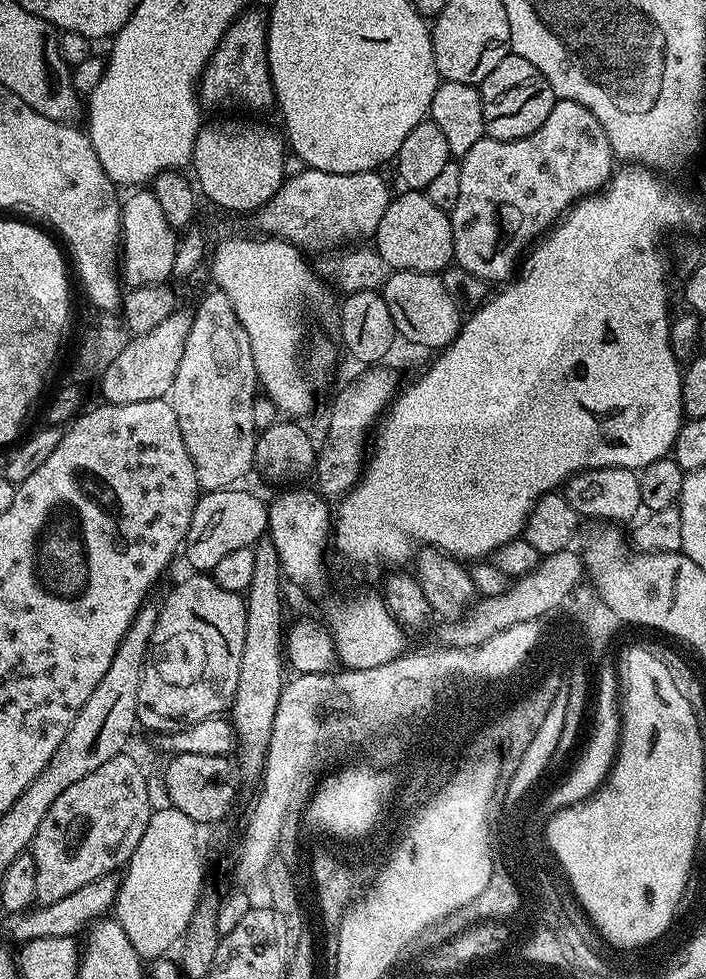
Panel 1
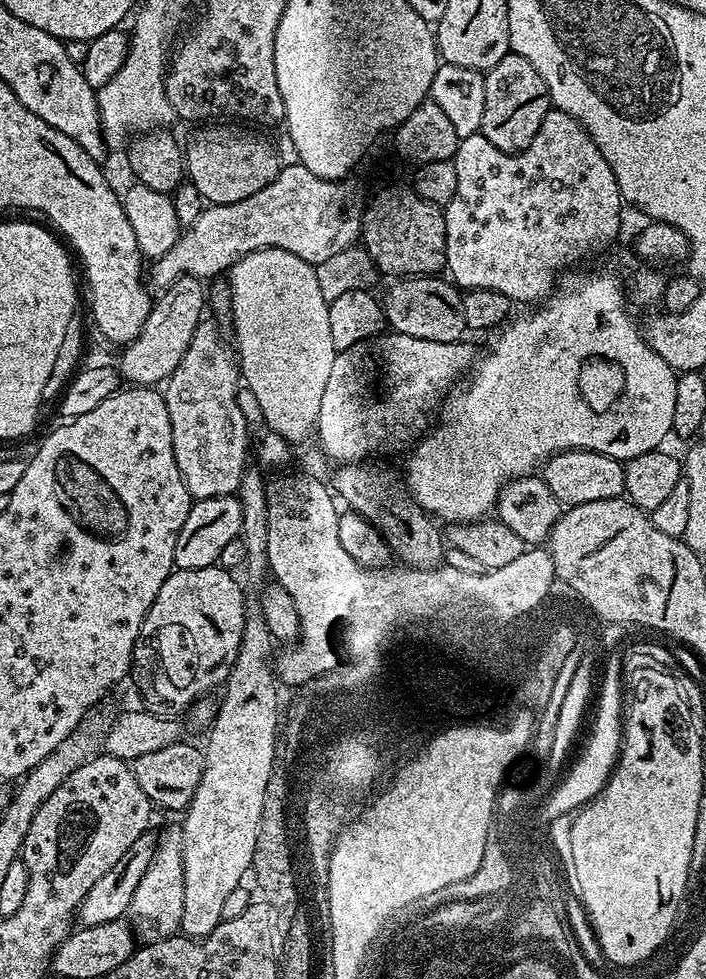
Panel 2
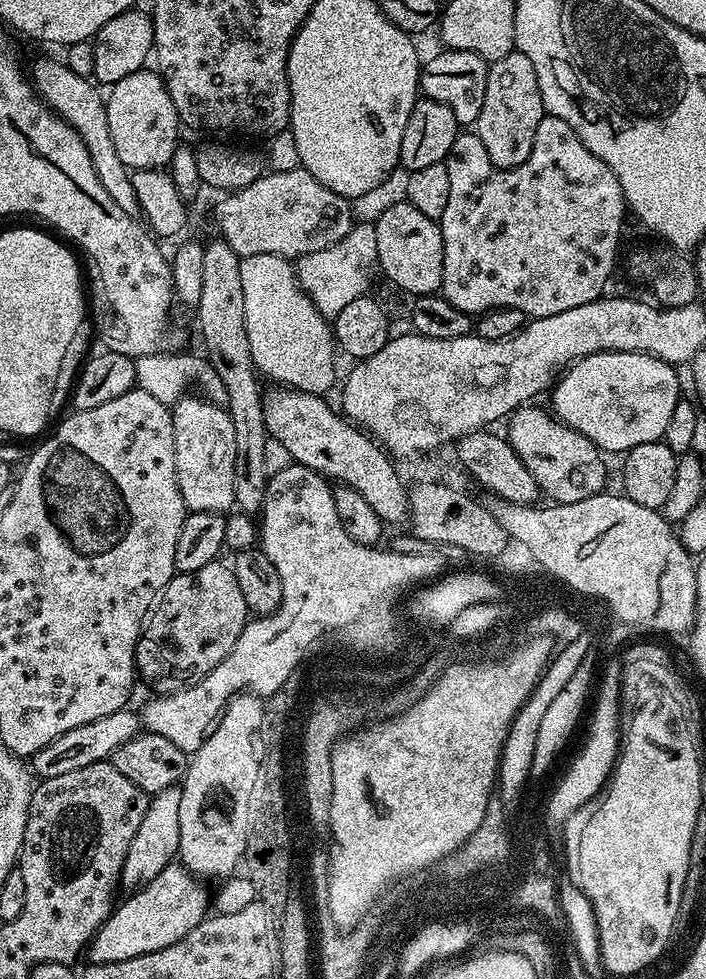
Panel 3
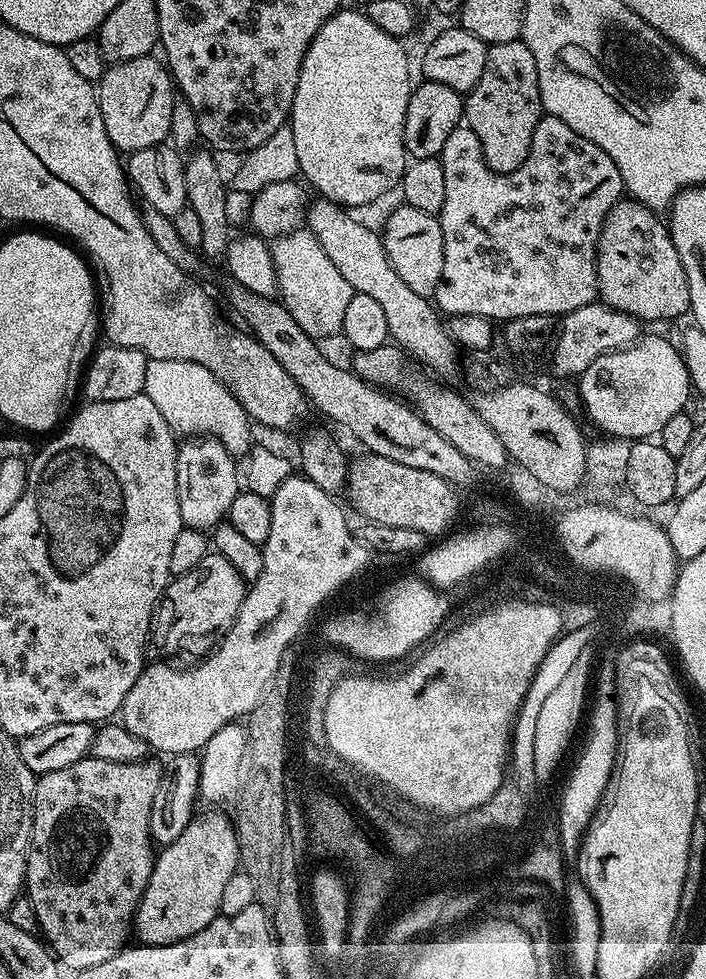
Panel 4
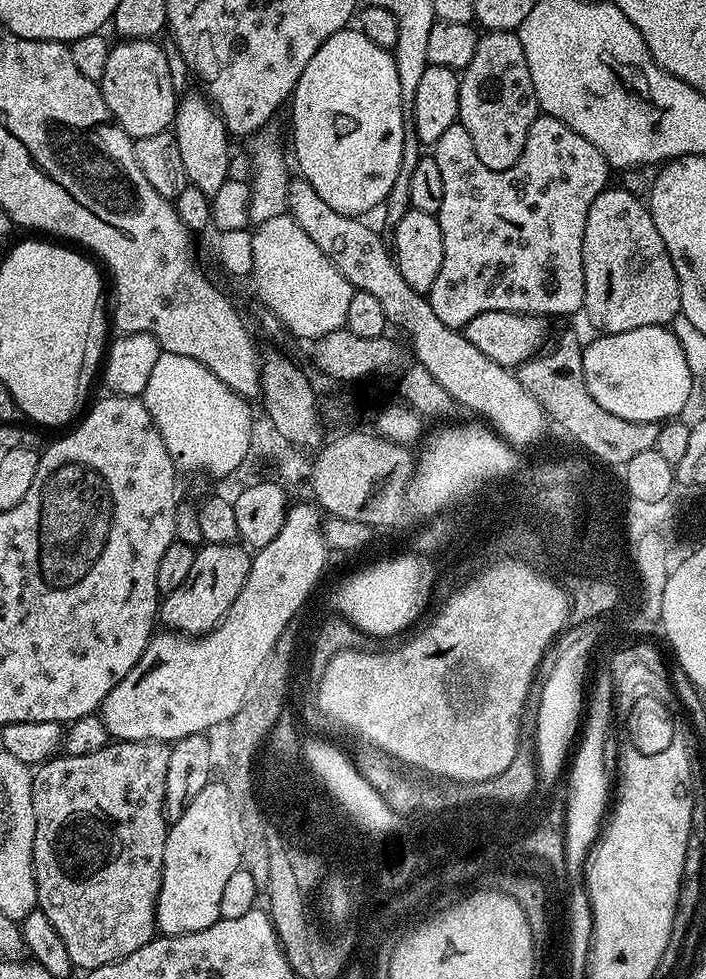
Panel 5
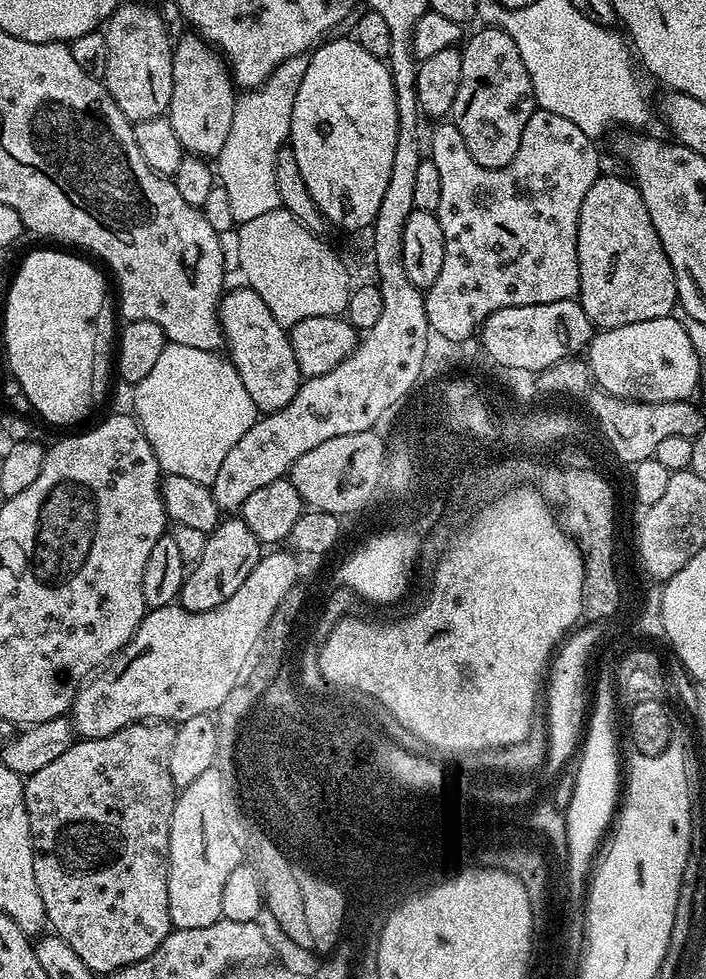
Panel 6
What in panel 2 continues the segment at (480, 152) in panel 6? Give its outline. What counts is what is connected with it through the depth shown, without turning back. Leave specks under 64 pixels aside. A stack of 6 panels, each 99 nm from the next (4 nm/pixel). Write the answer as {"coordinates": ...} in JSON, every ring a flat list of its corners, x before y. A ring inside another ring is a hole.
{"coordinates":[[509,50,502,62,488,69,484,85,486,110,482,114,482,135,494,142,498,150,509,154,530,146,530,142,534,142,534,134,538,134,538,126,542,126,546,114,552,108,552,99,548,97,548,87,546,82,542,82,542,74,538,74,538,70,534,70,526,58]]}

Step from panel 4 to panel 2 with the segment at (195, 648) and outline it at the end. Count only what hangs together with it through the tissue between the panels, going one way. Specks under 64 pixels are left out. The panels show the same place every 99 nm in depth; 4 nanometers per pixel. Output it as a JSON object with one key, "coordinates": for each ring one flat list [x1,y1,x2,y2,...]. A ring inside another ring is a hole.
{"coordinates":[[219,566,198,570,182,568,162,582,158,598,154,598,146,618,140,623,140,633,132,651,131,675,136,676,136,688,144,699,143,707,154,715,175,717,180,714,176,712,191,709,197,700,209,695,211,688,219,689,227,681,242,642,246,607,246,595,232,576,235,575,229,569]]}

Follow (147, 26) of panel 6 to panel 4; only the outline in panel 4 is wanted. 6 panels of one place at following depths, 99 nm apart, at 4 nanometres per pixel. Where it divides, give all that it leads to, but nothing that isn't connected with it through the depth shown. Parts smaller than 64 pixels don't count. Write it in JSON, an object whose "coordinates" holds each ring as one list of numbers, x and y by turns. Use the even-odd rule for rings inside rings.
{"coordinates":[[143,56,105,67,104,77,98,81,98,95,106,134,121,153,154,148,169,139,174,81,163,59]]}

